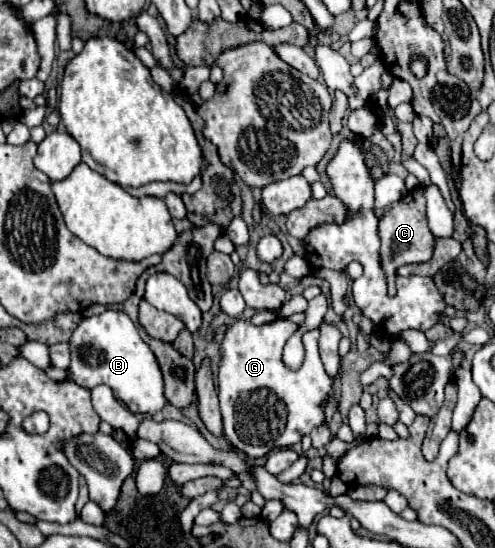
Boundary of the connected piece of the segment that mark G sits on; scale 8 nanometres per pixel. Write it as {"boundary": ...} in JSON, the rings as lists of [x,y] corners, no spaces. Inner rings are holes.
{"boundary":[[[238,320],[226,332],[220,344],[218,362],[218,400],[222,412],[224,434],[228,442],[256,460],[274,448],[290,448],[310,434],[314,426],[324,422],[320,402],[332,394],[334,380],[326,374],[318,354],[318,330],[302,336],[306,360],[302,370],[292,372],[282,364],[284,342],[296,332],[290,320],[274,320],[262,326],[252,326],[248,320]]]}

